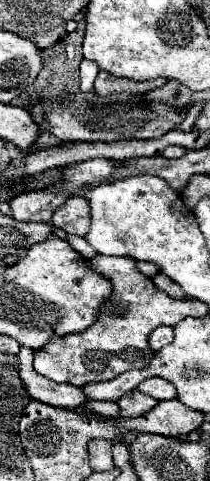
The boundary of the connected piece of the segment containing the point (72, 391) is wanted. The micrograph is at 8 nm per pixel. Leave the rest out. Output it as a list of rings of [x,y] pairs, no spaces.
[[[22,347],[18,353],[18,373],[32,399],[54,407],[64,407],[64,409],[76,409],[86,403],[86,397],[82,397],[80,387],[60,385],[36,373],[32,367],[32,355],[34,351],[26,347]]]

